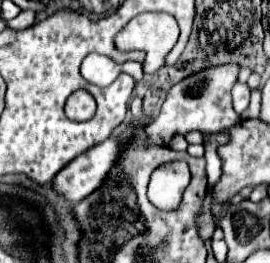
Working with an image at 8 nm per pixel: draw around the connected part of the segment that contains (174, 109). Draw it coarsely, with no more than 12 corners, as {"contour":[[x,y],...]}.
{"contour":[[238,67],[176,83],[146,143],[240,123],[230,89]]}

